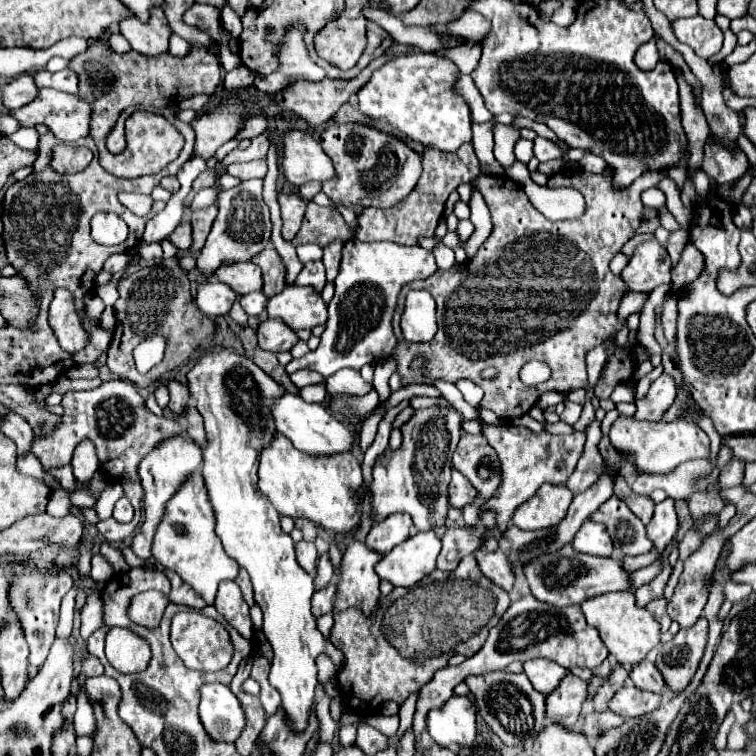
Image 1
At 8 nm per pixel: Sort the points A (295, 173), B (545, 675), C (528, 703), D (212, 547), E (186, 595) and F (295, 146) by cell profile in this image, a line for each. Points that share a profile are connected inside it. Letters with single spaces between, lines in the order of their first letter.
A F
B
C
D
E

